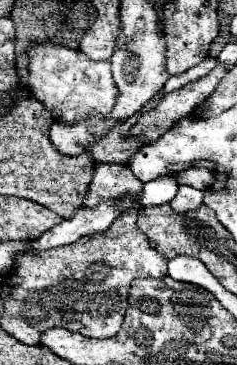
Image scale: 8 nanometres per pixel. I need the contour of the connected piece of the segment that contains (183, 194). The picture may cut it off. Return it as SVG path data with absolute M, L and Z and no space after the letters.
M181 185L174 199L169 203L176 214L186 214L202 206L202 190L189 185Z

